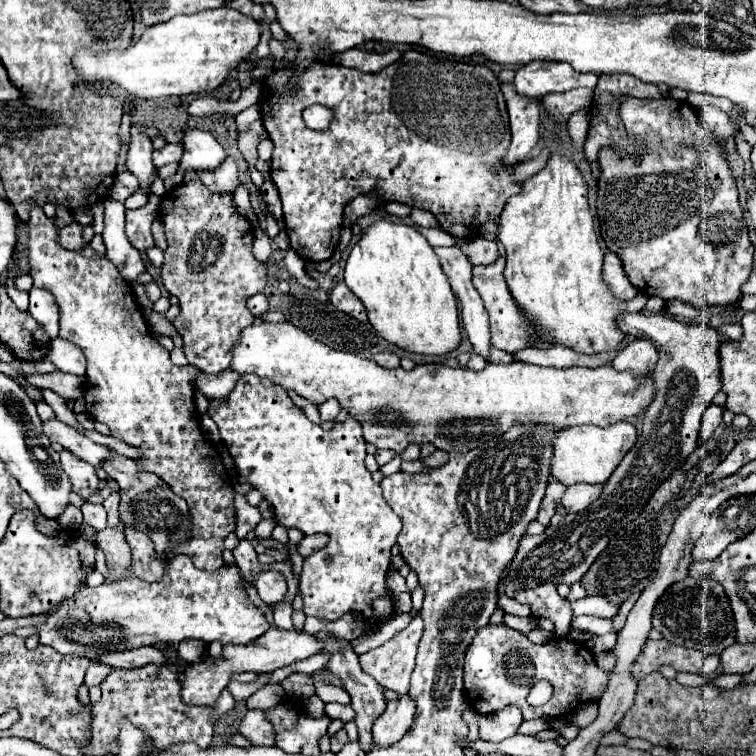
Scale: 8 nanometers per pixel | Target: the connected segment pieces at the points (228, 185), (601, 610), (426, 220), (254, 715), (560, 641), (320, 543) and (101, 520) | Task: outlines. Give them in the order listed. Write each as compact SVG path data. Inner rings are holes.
M227 158L213 172L199 172L199 178L211 192L229 192L229 194L233 194L235 188L241 184L239 182L239 170L237 170L237 164L235 164L233 158Z
M585 596L585 598L569 602L569 604L571 604L573 616L593 614L593 616L601 616L601 618L615 618L615 614L619 610L615 604L611 604L607 598L601 598L601 596Z
M413 208L411 212L411 220L417 224L417 226L423 226L423 228L429 228L429 226L439 226L437 218L427 212L427 210L421 210L421 208Z
M247 710L239 732L249 738L255 746L273 746L275 744L275 728L267 718L265 710Z
M487 624L477 630L477 636L465 652L463 666L465 692L471 708L479 714L491 714L503 710L509 704L517 704L525 720L539 716L569 716L577 706L591 702L597 694L605 692L609 672L603 672L585 644L571 644L569 638L555 638L545 644L533 644L525 634L507 628L505 624ZM547 680L553 686L553 696L543 706L529 706L527 694L535 682Z
M323 534L303 536L303 540L297 544L297 552L299 552L303 558L307 558L307 556L311 556L313 552L321 550L321 548L327 544L327 540L329 540L329 538L325 538Z
M85 502L81 506L81 512L83 512L83 524L95 528L95 530L101 530L107 526L107 512L103 506L97 506L97 504L89 504Z

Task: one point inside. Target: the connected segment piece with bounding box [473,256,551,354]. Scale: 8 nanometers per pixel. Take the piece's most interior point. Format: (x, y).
(511, 330)

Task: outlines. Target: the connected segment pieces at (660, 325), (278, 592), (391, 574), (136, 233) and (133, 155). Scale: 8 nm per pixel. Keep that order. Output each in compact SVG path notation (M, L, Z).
M643 312L619 314L617 328L649 340L659 352L659 360L651 370L655 396L645 410L643 432L615 468L615 472L609 476L609 480L603 484L603 494L593 504L589 504L579 514L563 516L559 528L547 526L541 536L521 538L507 576L499 580L497 594L515 596L519 588L535 588L537 584L545 582L555 586L571 586L579 582L595 558L605 550L609 540L617 534L617 530L643 512L659 482L667 480L697 450L701 416L711 404L713 396L721 390L717 348L719 342L727 338L717 334L717 330L711 326L685 326L683 322L665 318L661 314Z
M273 570L261 572L261 576L257 576L257 580L255 580L255 590L265 604L277 604L287 594L285 576L281 576L281 572L273 572Z
M391 568L387 572L387 588L389 588L391 594L399 594L399 592L405 592L407 590L405 588L405 578L395 568Z
M151 194L151 202L139 210L127 210L127 238L129 242L139 250L139 252L147 252L149 248L155 246L153 236L151 236L151 224L153 220L159 216L159 204L161 204L161 196Z
M131 126L131 146L129 146L129 154L127 154L127 170L137 176L139 180L139 190L143 192L151 192L151 182L155 178L155 166L151 160L153 148L151 148L151 140L147 136L141 136L143 128L139 126Z

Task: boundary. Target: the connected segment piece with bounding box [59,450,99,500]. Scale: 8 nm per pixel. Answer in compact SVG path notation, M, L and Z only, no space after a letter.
M63 450L61 454L61 468L65 470L65 474L69 476L75 492L79 492L85 500L89 498L89 494L97 488L99 478L95 474L95 468L87 462L83 462L81 458L77 458L75 454Z

